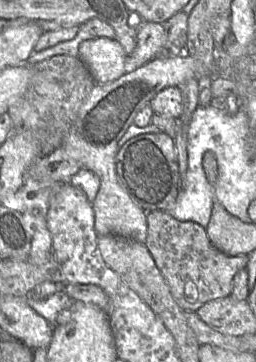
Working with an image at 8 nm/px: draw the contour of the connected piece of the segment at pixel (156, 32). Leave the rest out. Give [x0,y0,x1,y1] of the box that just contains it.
[125,19,167,72]

